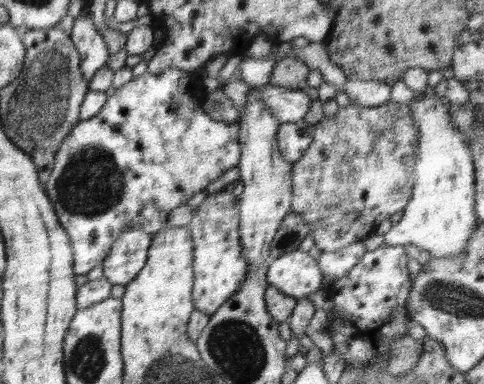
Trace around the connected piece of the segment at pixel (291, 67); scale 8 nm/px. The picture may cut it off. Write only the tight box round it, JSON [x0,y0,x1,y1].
[269,56,308,89]

